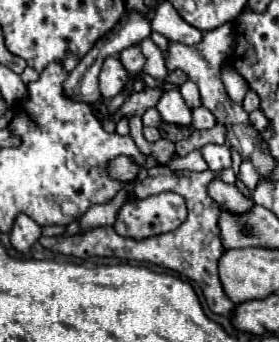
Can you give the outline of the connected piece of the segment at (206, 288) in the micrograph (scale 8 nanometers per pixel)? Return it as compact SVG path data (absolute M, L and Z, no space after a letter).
M155 166L155 168L143 168L139 170L137 176L137 184L141 184L141 194L139 198L147 198L153 196L157 192L177 192L187 200L187 208L189 208L189 216L187 220L173 232L169 234L159 234L147 240L131 240L131 238L121 238L111 226L105 228L95 228L87 234L75 234L73 238L45 238L41 236L39 242L45 250L51 252L59 252L59 254L67 254L67 256L77 256L77 258L87 258L87 256L115 256L121 260L129 260L129 262L149 262L167 270L173 270L193 282L197 282L201 286L201 292L207 300L207 306L211 308L211 312L215 314L223 314L229 316L235 310L235 302L231 302L225 292L223 286L219 282L219 274L217 274L217 262L223 256L225 248L221 244L221 232L219 232L219 214L221 208L217 206L217 202L213 202L213 198L207 194L207 184L211 180L223 180L223 182L235 182L235 174L231 168L221 170L221 172L189 172L189 170L171 170L167 166Z

